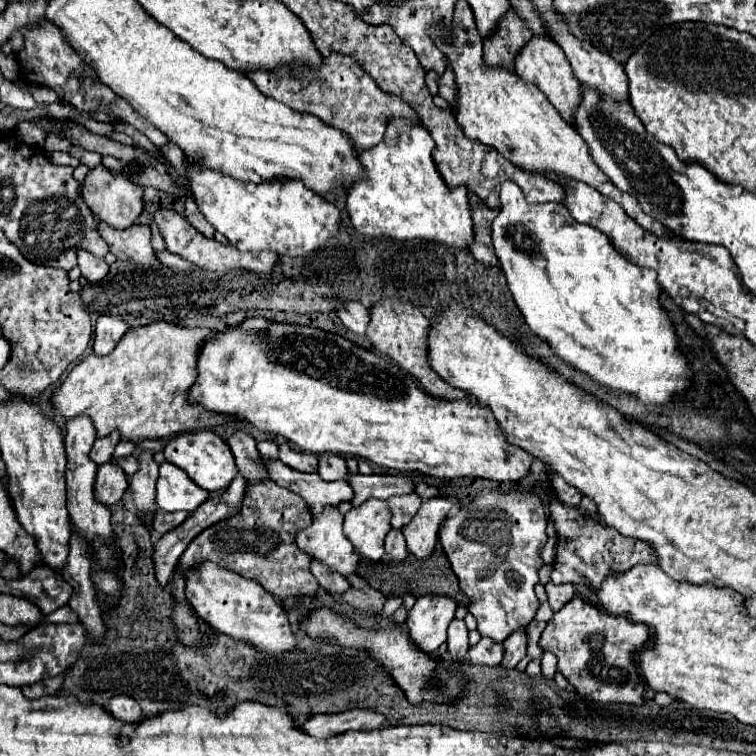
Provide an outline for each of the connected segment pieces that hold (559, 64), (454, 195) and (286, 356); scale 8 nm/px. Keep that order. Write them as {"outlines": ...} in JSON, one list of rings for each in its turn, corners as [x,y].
{"outlines":[[[[533,37],[525,49],[521,49],[521,55],[517,57],[515,63],[517,75],[527,81],[533,83],[541,93],[545,93],[545,97],[551,101],[551,105],[559,111],[559,115],[569,123],[569,125],[577,125],[575,121],[575,111],[581,105],[581,83],[577,81],[577,77],[573,77],[571,65],[565,57],[565,53],[561,53],[561,47],[549,39],[549,37]]],[[[391,119],[385,141],[359,153],[367,177],[357,181],[347,193],[347,211],[359,233],[397,241],[437,241],[449,245],[449,249],[469,249],[473,245],[473,215],[467,187],[447,187],[433,161],[433,151],[435,141],[423,125],[411,125],[407,119]]],[[[249,317],[243,323],[239,323],[237,327],[229,327],[223,331],[215,331],[215,337],[205,341],[201,345],[201,353],[197,353],[197,381],[193,383],[193,387],[187,393],[187,401],[191,405],[203,405],[203,409],[213,411],[213,413],[221,413],[221,415],[235,415],[239,419],[243,419],[245,423],[257,427],[263,433],[271,433],[271,435],[279,435],[289,439],[291,443],[295,443],[299,449],[309,451],[309,453],[333,453],[333,455],[341,455],[341,457],[363,457],[375,465],[387,467],[387,469],[395,469],[401,473],[423,473],[423,475],[433,475],[433,477],[445,477],[445,479],[453,479],[453,477],[483,477],[483,479],[493,479],[493,481],[519,481],[521,477],[525,477],[525,473],[529,471],[533,457],[521,449],[517,449],[515,445],[509,445],[501,433],[501,429],[497,429],[497,419],[493,417],[491,409],[487,405],[481,405],[477,399],[467,397],[467,399],[459,399],[459,401],[439,401],[427,393],[423,393],[417,383],[413,381],[411,375],[407,375],[395,361],[391,361],[385,355],[375,355],[373,351],[367,351],[359,345],[355,345],[353,341],[339,337],[339,335],[329,335],[327,331],[319,331],[317,327],[311,325],[291,325],[291,323],[277,323],[271,321],[267,317]]]]}

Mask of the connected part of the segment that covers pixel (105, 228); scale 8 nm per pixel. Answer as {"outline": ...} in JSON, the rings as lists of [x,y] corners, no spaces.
{"outline":[[[99,223],[99,235],[107,241],[111,253],[119,261],[129,261],[145,267],[161,265],[151,247],[149,225],[131,225],[129,229],[113,229],[107,223]]]}

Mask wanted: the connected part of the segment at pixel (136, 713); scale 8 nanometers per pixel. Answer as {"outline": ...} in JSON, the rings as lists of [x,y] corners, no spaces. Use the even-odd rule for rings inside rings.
{"outline":[[[123,693],[111,697],[107,707],[109,707],[109,711],[113,713],[113,717],[117,717],[117,719],[121,719],[121,721],[135,723],[135,721],[143,719],[141,707],[137,705],[137,701],[133,701],[133,697],[125,697]]]}

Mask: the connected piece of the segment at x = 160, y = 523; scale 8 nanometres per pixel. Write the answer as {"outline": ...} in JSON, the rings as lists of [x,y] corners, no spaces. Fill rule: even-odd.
{"outline":[[[159,509],[159,511],[155,513],[155,517],[153,517],[151,527],[153,527],[159,535],[163,535],[163,533],[167,533],[167,531],[175,529],[177,525],[181,525],[181,523],[187,519],[187,515],[189,515],[189,513],[185,513],[185,511],[167,513],[167,511],[161,511],[161,509]]]}

